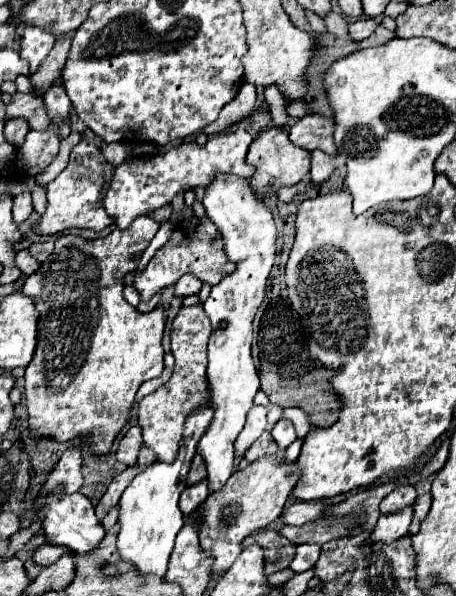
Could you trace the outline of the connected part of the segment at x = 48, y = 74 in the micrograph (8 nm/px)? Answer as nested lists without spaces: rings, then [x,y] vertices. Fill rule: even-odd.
[[[60,37],[52,47],[52,53],[48,53],[48,57],[44,59],[44,65],[40,65],[36,73],[32,73],[30,81],[36,87],[36,93],[42,95],[54,83],[54,79],[60,77],[68,49],[70,49],[70,37]]]

